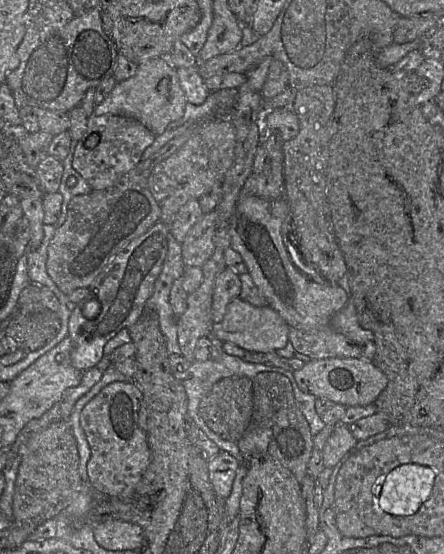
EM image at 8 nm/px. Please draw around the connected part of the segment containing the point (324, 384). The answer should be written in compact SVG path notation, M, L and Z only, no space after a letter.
M358 358L311 359L292 373L302 392L346 407L373 404L388 384L387 376L373 361Z

